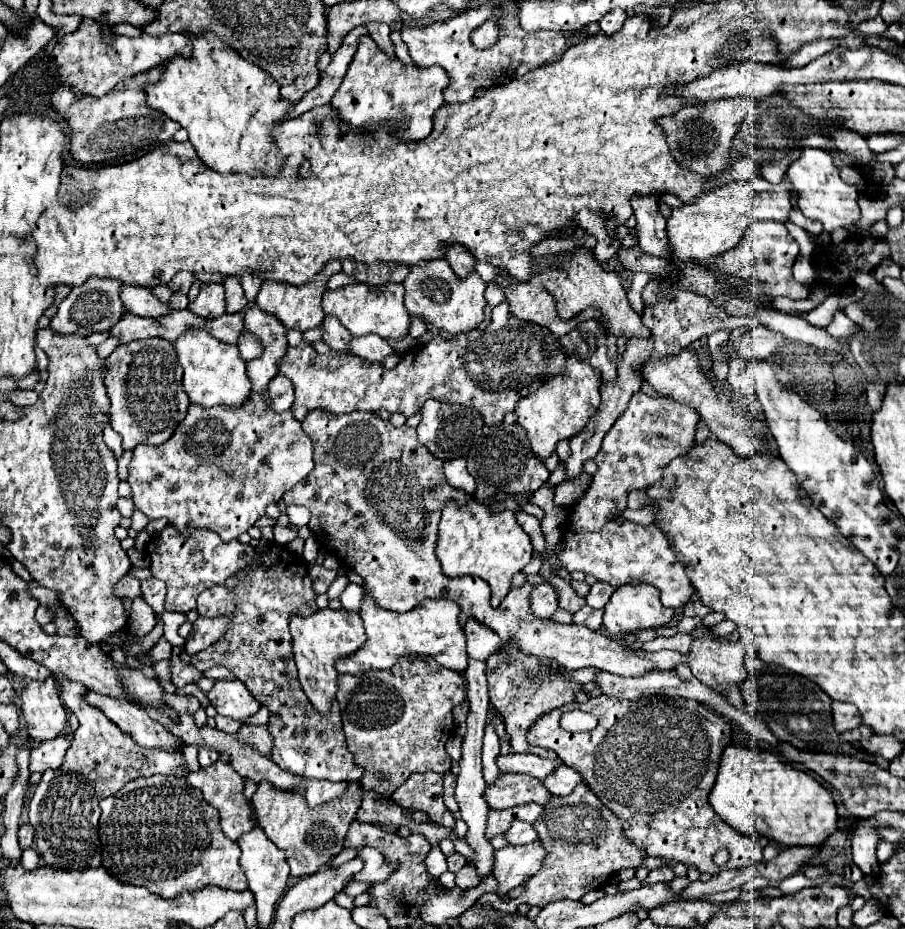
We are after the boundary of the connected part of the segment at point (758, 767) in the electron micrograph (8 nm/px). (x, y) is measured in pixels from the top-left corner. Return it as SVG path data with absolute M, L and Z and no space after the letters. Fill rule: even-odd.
M729 744L721 754L717 782L709 794L711 808L743 834L759 832L783 846L823 844L837 830L837 806L829 790L799 768L785 768L769 750Z

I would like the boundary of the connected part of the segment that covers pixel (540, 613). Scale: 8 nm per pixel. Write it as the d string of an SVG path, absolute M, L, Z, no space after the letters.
M539 584L529 594L529 612L537 618L549 618L559 608L557 594L551 584Z

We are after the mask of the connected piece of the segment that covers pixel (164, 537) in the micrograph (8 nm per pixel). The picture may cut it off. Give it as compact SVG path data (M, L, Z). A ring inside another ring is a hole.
M167 524L159 536L147 542L145 552L151 558L149 568L153 576L163 580L167 586L165 610L183 612L183 614L195 608L195 600L205 588L225 582L229 576L245 568L249 560L255 558L255 550L249 544L241 544L239 540L223 542L215 532L209 532L207 528L203 530L197 528L188 539L183 534L179 534L171 524Z

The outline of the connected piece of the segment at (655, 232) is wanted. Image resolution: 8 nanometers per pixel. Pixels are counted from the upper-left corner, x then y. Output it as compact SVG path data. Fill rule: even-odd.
M633 196L633 216L637 218L637 238L645 254L671 258L665 244L665 218L659 212L659 196Z

